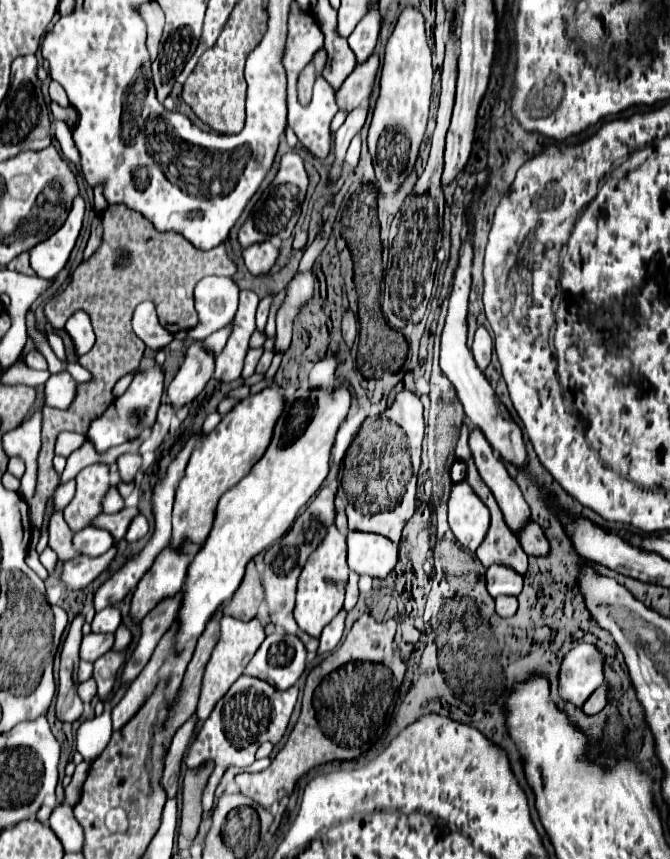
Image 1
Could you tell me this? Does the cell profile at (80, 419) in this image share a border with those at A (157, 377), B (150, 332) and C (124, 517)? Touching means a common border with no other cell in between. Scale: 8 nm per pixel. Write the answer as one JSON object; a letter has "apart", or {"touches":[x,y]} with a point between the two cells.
{"A":{"touches":[100,415]},"B":{"touches":[157,317]},"C":"apart"}

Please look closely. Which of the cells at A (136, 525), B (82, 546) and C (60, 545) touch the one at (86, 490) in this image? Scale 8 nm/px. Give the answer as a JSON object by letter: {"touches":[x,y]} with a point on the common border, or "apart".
{"A":"apart","B":{"touches":[81,528]},"C":{"touches":[66,522]}}

